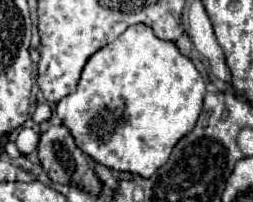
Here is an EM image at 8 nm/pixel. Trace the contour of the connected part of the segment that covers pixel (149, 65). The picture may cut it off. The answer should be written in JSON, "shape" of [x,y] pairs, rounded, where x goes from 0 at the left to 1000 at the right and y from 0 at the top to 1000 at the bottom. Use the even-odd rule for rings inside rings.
{"shape":[[[542,114],[352,282],[304,450],[225,510],[225,569],[249,619],[273,629],[304,728],[383,807],[447,827],[455,847],[597,876],[668,787],[692,708],[771,629],[802,530],[802,480],[810,411],[763,302],[715,272],[684,203],[628,193],[597,134]]]}

